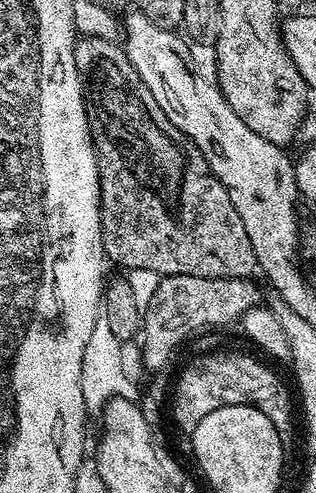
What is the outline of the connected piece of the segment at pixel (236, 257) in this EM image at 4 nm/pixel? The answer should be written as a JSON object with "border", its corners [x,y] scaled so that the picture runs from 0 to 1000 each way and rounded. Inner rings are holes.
{"border":[[[253,75],[241,81],[234,124],[256,154],[272,156],[272,215],[278,221],[278,260],[291,272],[291,294],[304,300],[304,341],[316,353],[316,454],[323,456],[323,489],[329,515],[373,540],[405,550],[475,546],[509,562],[525,558],[598,558],[601,562],[652,562],[655,566],[778,566],[813,556],[816,544],[804,521],[804,497],[791,497],[791,481],[778,475],[778,456],[766,456],[766,440],[753,440],[753,424],[741,424],[741,408],[728,408],[728,391],[715,391],[715,375],[690,367],[690,359],[665,343],[646,312],[620,300],[544,247],[513,229],[500,205],[487,205],[487,189],[462,181],[449,156],[411,132],[405,110],[377,85],[351,79],[285,79]]]}

